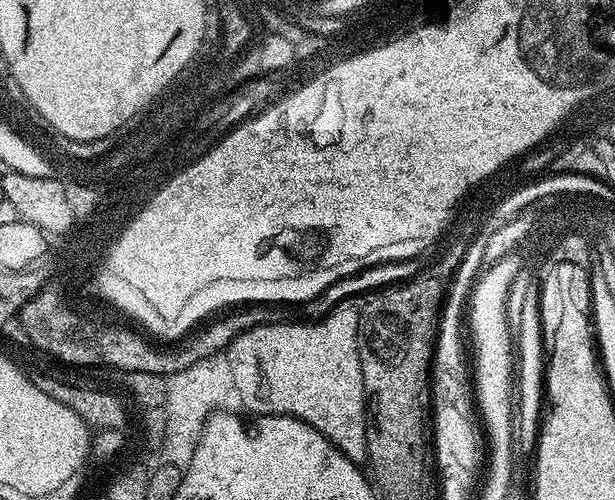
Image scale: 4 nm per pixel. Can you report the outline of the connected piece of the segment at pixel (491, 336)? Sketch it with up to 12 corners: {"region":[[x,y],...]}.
{"region":[[521,257],[487,265],[466,301],[485,422],[504,424],[514,382],[508,295]]}

